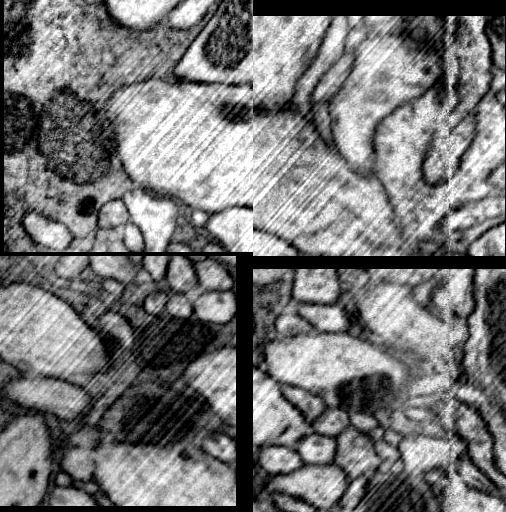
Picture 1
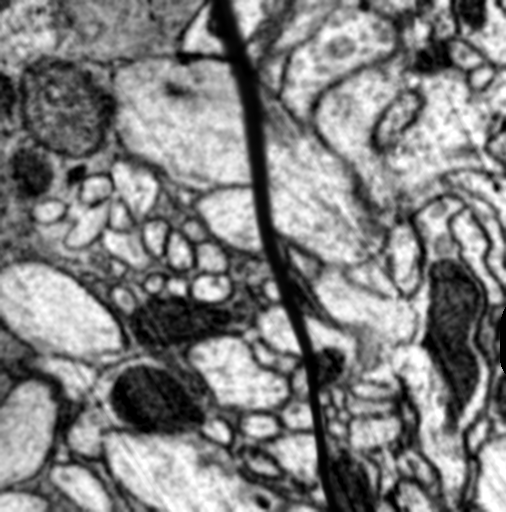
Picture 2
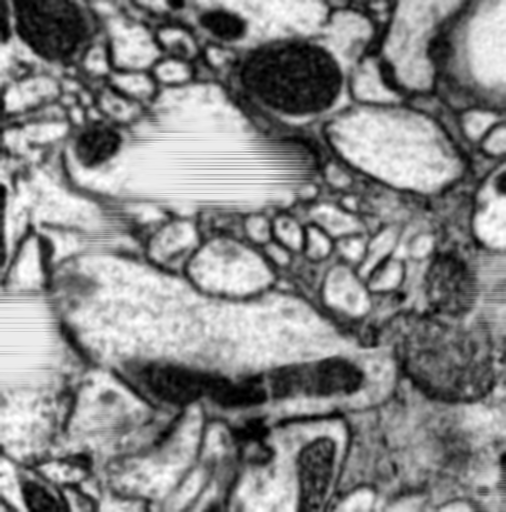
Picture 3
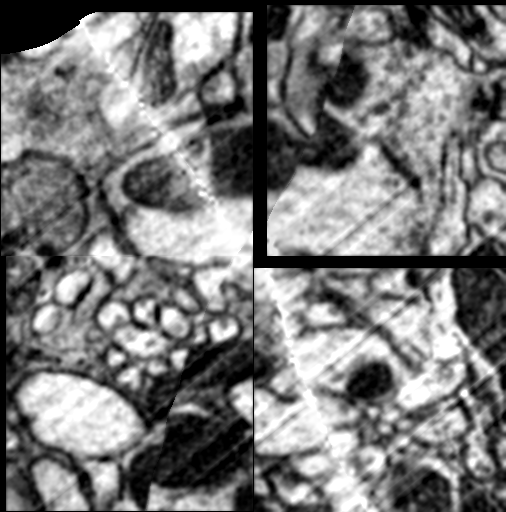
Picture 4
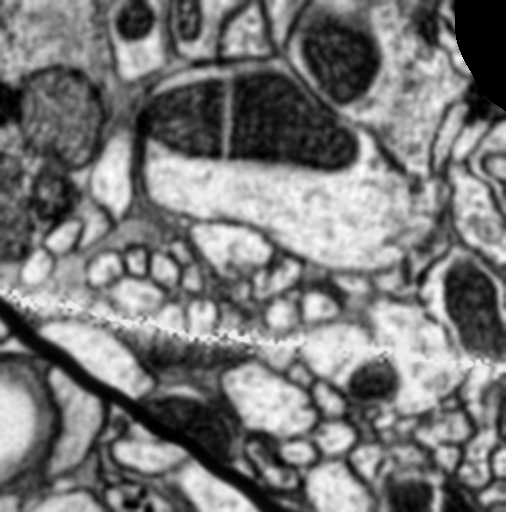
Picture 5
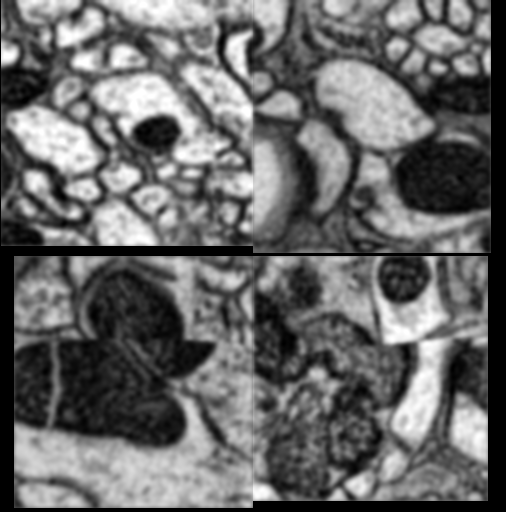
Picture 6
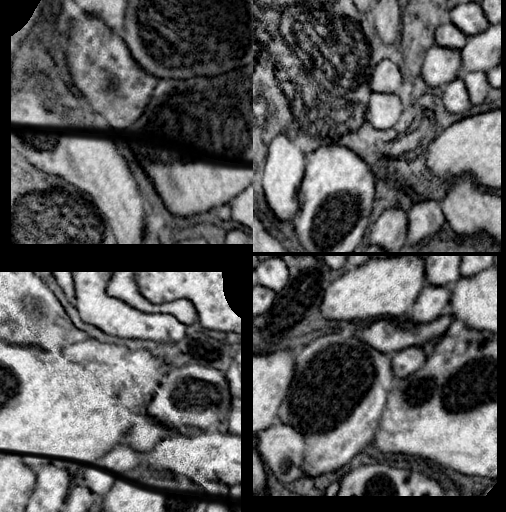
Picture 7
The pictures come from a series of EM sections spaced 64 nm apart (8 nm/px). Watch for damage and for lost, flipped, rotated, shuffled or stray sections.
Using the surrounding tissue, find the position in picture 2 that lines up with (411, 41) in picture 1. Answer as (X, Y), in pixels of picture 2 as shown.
(374, 12)

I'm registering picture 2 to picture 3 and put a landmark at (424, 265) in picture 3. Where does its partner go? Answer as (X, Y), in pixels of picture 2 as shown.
(57, 197)

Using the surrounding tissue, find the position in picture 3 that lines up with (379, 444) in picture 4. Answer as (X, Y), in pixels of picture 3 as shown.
(85, 77)

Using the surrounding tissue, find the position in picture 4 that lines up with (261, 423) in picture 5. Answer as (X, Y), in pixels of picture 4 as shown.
(277, 444)

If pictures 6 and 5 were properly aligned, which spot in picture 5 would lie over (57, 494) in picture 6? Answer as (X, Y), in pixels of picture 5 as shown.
(237, 233)

